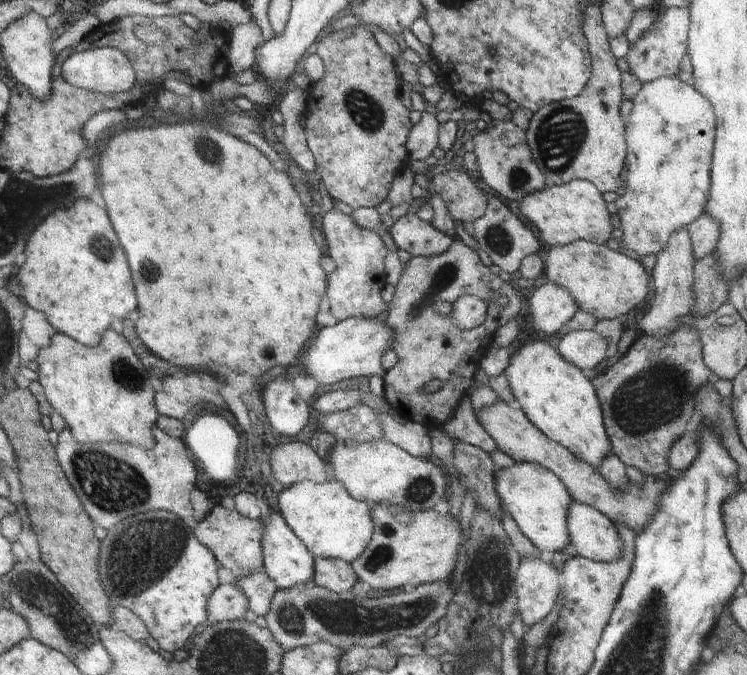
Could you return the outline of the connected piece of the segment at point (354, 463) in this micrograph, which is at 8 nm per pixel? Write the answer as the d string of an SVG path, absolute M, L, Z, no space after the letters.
M386 440L334 443L327 454L326 464L329 464L334 472L334 481L340 481L354 498L366 501L368 504L380 502L399 505L402 508L410 508L410 510L428 510L432 509L432 506L436 506L436 502L446 496L446 482L444 482L439 468L427 459L415 457L405 449Z

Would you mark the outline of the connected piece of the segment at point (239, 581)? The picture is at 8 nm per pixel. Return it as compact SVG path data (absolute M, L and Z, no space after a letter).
M264 566L252 574L236 577L233 582L248 598L248 609L256 616L266 616L272 606L277 585Z

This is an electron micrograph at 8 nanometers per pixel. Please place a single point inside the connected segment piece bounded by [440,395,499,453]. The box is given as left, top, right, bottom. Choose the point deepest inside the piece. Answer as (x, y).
(465, 427)

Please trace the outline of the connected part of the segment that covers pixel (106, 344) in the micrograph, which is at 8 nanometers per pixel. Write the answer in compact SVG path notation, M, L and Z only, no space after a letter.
M114 330L106 332L106 340L102 344L88 348L81 342L74 340L66 333L56 331L52 336L52 344L41 348L38 355L40 366L40 381L45 386L46 394L57 412L65 418L74 436L82 442L108 442L120 440L120 442L130 442L140 448L150 450L154 446L154 436L152 436L152 426L158 418L156 406L154 406L154 388L146 380L148 374L134 354L132 346L126 342L122 334L116 334Z

